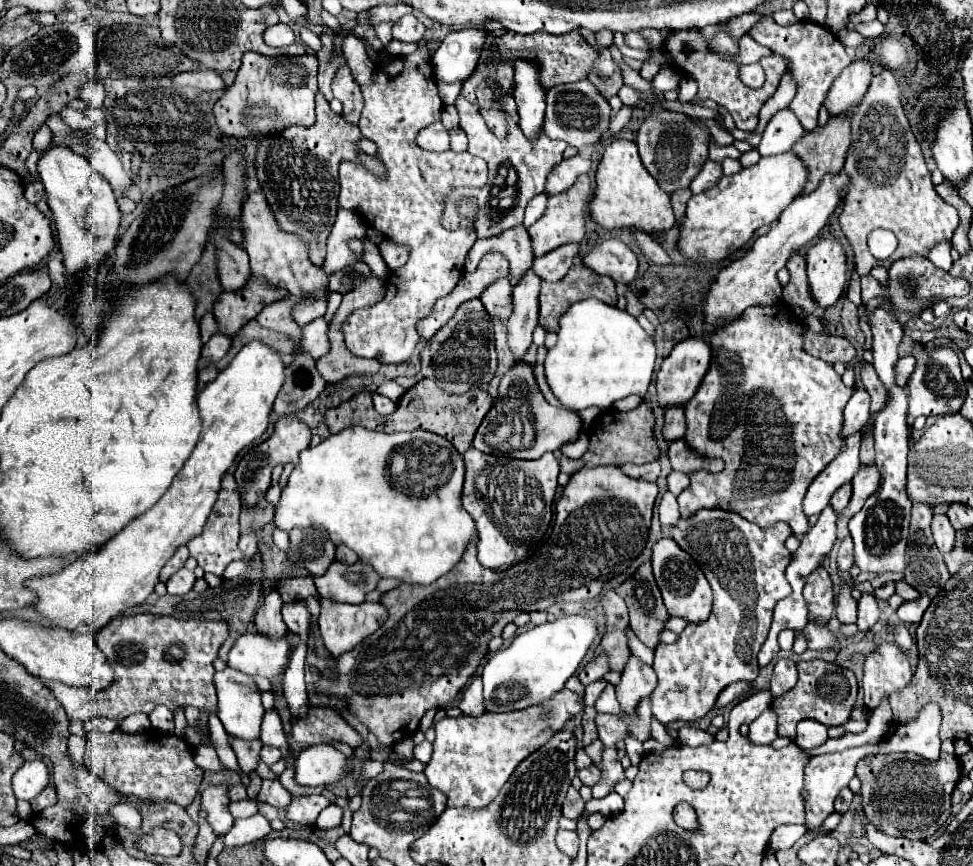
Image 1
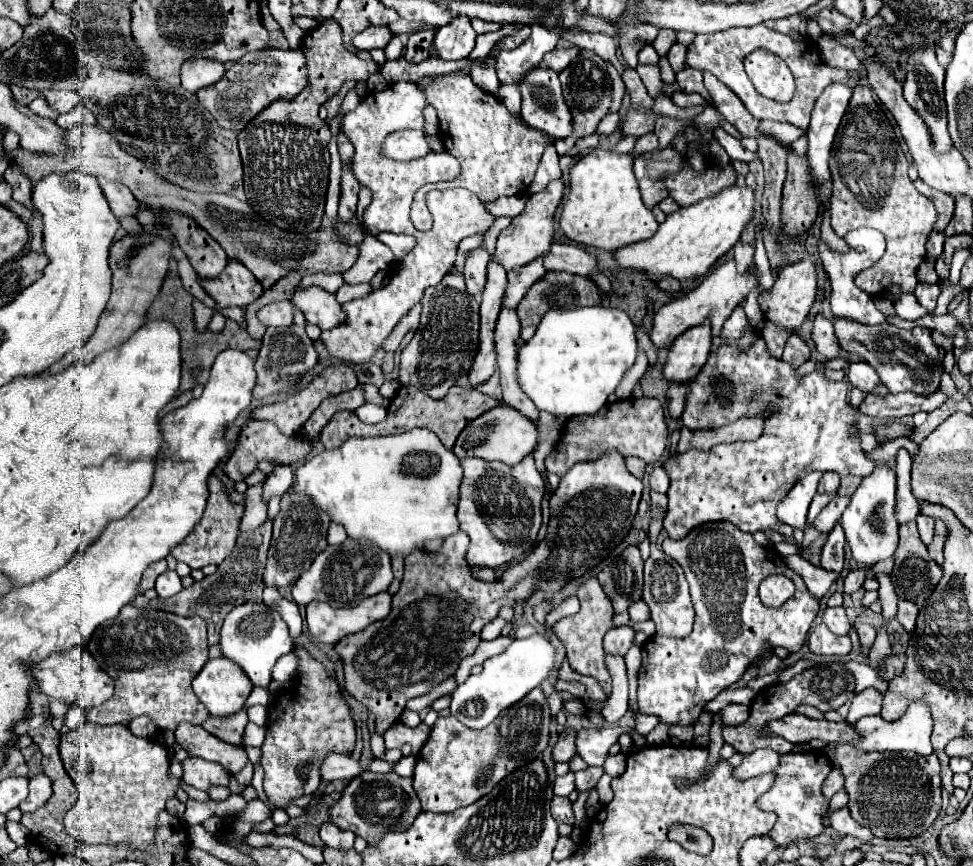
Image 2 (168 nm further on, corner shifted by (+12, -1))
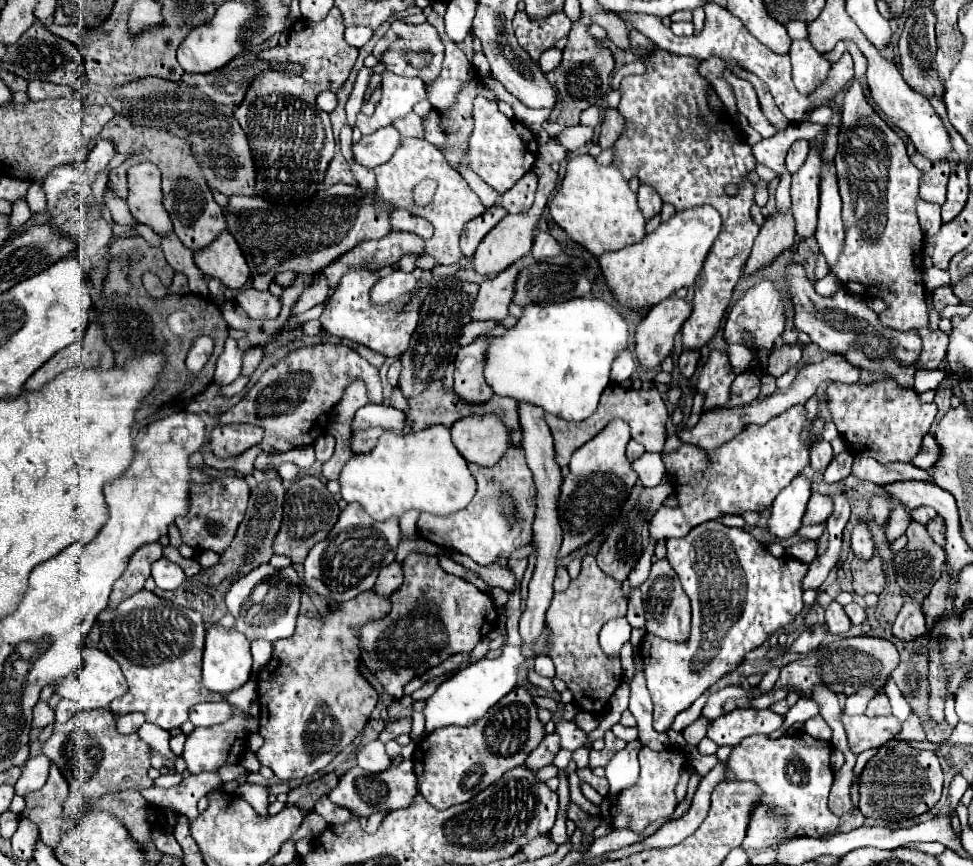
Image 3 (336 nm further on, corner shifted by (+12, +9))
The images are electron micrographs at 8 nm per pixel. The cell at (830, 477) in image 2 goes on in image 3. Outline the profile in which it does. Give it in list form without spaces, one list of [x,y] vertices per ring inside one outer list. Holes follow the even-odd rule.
[[[820,439],[820,441],[814,441],[810,445],[810,467],[816,469],[816,471],[824,471],[826,465],[830,465],[834,453],[832,453],[832,447],[828,441]]]

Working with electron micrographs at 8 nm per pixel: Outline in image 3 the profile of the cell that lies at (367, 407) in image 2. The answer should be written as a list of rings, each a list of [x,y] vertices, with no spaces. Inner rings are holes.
[[[364,405],[356,411],[352,419],[352,431],[362,431],[368,427],[382,427],[392,435],[402,435],[404,413],[386,405]]]

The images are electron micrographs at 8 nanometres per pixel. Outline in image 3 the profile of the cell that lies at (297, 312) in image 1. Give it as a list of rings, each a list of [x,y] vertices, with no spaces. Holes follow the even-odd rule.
[[[242,289],[236,295],[236,303],[246,311],[250,319],[274,319],[280,313],[280,299],[270,291]]]

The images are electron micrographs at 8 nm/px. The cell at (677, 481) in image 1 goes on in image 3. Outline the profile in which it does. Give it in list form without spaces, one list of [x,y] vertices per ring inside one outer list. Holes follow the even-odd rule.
[[[648,451],[632,463],[632,469],[636,471],[636,475],[644,487],[656,487],[662,481],[664,471],[666,471],[666,467],[662,463],[662,455],[648,453]]]

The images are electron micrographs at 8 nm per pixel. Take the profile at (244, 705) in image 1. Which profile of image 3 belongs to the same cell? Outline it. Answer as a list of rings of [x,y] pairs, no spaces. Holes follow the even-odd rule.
[[[218,623],[208,625],[206,647],[204,647],[204,665],[202,665],[202,683],[206,685],[206,689],[226,695],[226,693],[242,687],[248,681],[250,669],[252,669],[250,641],[242,633],[238,633],[234,627],[224,629]]]

